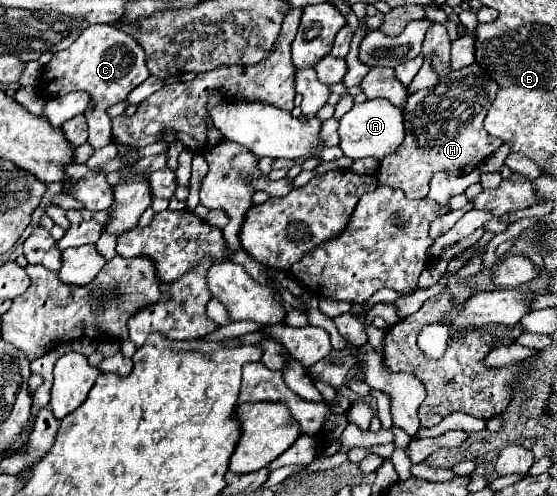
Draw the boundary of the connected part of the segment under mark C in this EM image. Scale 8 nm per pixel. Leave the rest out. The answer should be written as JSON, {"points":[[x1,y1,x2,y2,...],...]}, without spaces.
{"points":[[94,24,84,30,80,38,66,50,54,54,52,62,44,66,42,72,42,92,46,98,62,96,72,90,86,90,92,96,92,102,86,112,88,120,88,144,98,150,112,142,112,126,106,114,106,108,122,102,124,96,140,82,150,76,146,68,144,48,126,32,120,32,112,24]]}

